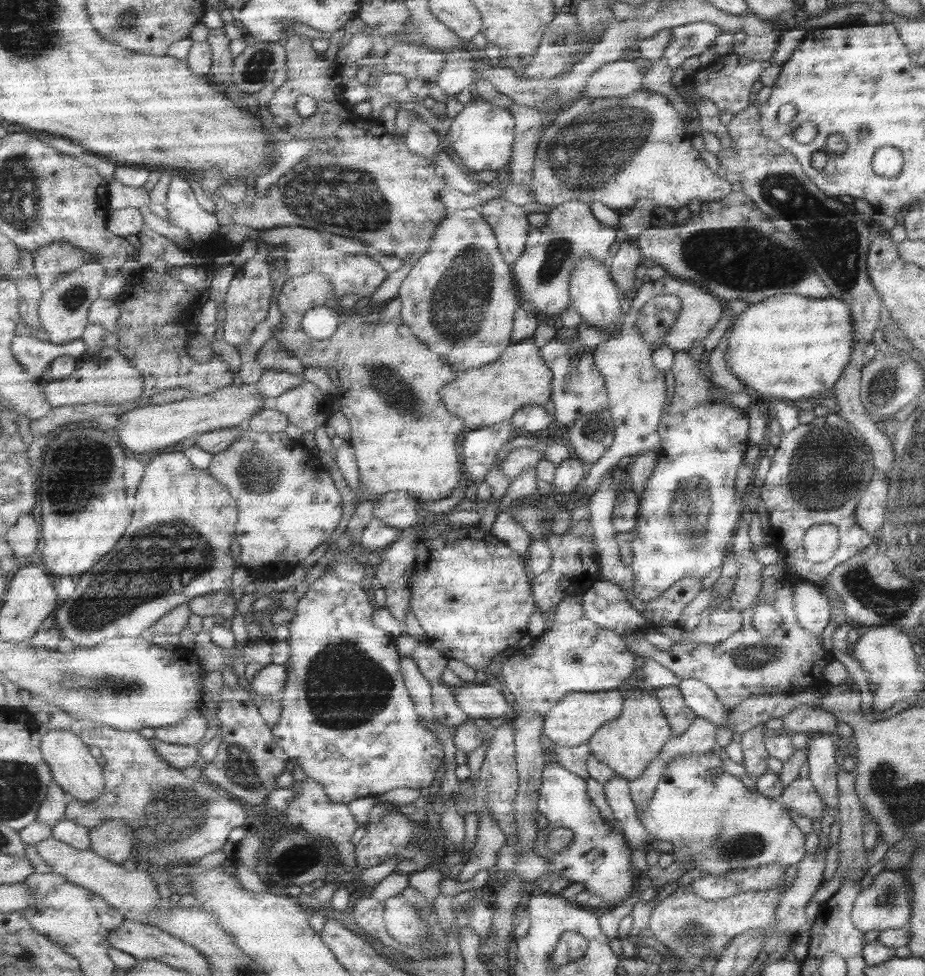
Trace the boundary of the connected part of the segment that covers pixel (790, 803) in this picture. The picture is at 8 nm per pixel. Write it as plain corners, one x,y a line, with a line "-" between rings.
799,777
784,787
782,800
791,812
810,818
817,825
827,814
827,804
818,796
808,778

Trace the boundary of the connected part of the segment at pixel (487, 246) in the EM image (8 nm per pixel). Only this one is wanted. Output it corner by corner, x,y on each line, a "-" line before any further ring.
480,208
448,210
448,220
438,224
432,249
426,253
402,285
399,299
402,319
412,327
415,335
438,354
444,354
456,370
466,372
498,361
513,342
515,315
518,313
518,294
508,262
498,252
498,236
483,219

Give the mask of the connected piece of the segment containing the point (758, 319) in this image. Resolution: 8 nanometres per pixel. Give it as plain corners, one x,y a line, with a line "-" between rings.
788,292
777,294
760,303
746,306
742,314
733,318
734,326
728,341
726,364
760,402
770,397
783,401
819,398
833,388
851,361
855,338
848,306
832,296
826,299
804,297

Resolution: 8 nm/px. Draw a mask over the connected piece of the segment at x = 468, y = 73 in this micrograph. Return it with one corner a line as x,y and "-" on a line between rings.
451,50
445,60
441,77
437,83
451,96
457,97
469,88
470,82
476,82
476,64
468,51

